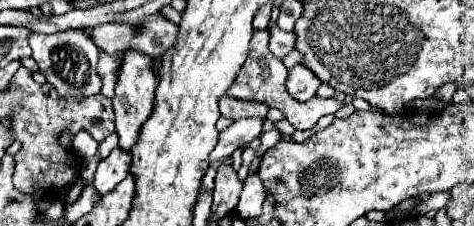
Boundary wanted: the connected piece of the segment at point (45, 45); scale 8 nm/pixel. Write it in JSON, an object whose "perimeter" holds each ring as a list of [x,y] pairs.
{"perimeter":[[[66,30],[66,32],[56,32],[56,34],[32,34],[30,36],[30,46],[32,46],[32,58],[36,60],[40,74],[46,76],[48,84],[54,86],[58,96],[64,98],[88,98],[100,92],[102,84],[98,80],[96,72],[96,62],[100,50],[88,42],[88,36],[82,30]]]}

